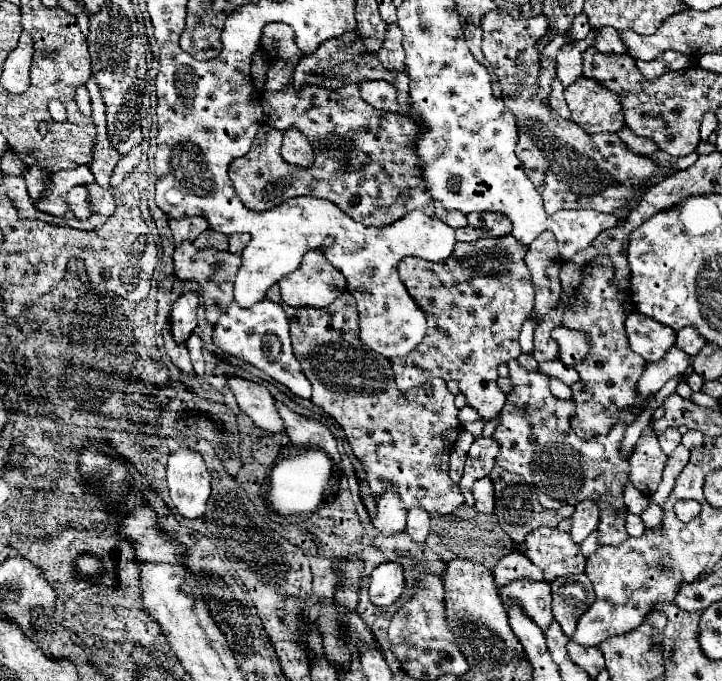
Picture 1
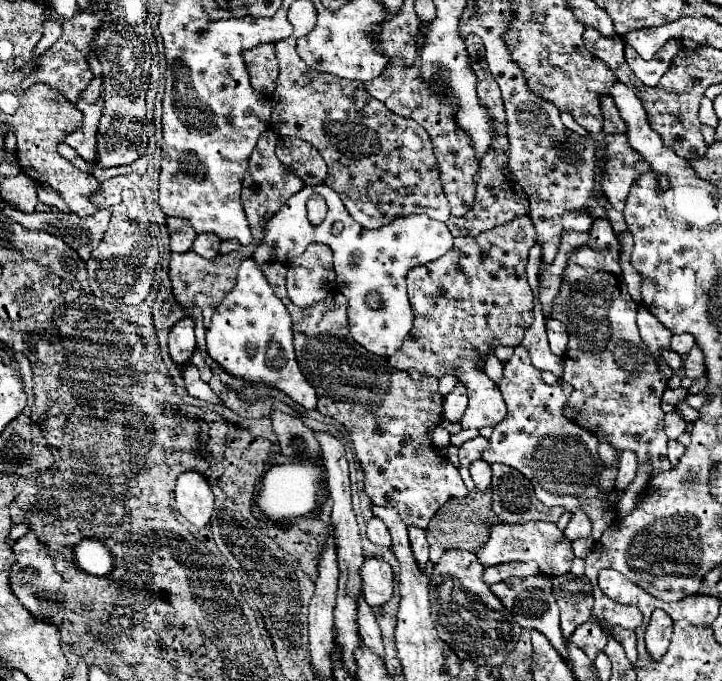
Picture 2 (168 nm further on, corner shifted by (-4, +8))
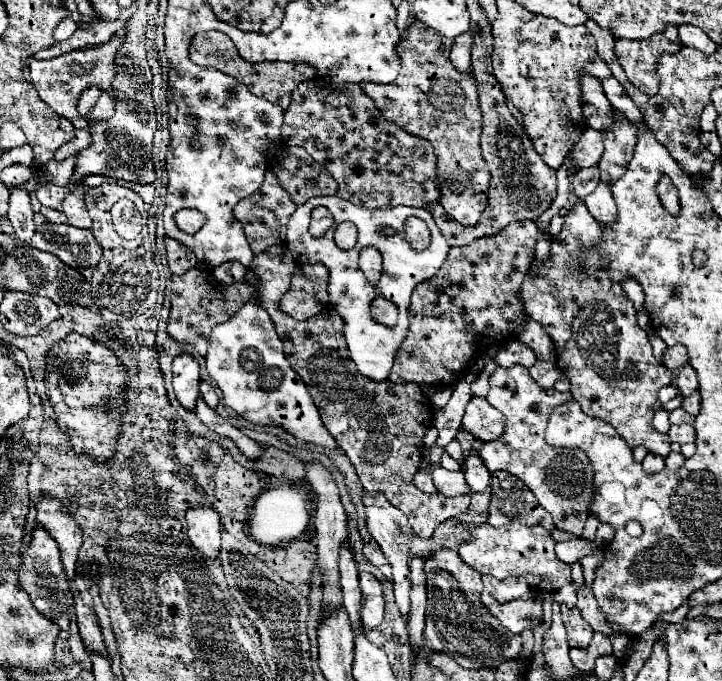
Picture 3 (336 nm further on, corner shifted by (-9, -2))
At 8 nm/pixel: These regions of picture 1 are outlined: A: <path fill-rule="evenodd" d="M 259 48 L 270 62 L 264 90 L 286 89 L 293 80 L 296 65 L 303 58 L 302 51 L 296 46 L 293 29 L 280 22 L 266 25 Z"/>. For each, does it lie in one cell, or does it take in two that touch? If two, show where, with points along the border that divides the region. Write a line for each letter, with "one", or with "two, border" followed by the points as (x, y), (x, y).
A: one

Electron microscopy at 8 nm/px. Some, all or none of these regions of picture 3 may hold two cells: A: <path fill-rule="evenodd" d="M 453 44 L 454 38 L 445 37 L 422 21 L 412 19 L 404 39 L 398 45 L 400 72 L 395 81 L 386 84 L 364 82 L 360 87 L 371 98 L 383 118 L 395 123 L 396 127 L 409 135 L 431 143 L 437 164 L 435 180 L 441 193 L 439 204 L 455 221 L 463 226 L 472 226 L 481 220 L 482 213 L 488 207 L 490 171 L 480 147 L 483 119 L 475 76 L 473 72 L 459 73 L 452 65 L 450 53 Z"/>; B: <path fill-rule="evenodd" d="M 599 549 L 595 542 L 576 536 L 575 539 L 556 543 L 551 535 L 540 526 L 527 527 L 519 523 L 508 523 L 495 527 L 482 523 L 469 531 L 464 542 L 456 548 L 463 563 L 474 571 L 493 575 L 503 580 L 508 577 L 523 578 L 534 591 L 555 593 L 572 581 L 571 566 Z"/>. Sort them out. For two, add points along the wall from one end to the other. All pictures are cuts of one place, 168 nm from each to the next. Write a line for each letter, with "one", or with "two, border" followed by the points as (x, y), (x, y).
A: one
B: two, border (556, 543), (553, 549), (554, 554), (570, 566)

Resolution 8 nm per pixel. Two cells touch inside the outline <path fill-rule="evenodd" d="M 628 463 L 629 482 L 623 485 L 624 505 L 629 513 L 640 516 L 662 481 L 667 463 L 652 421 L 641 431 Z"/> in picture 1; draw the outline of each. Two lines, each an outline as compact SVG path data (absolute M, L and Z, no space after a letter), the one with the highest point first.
M652 421L641 431L628 463L629 483L642 495L651 498L662 481L663 469L667 463L667 456L660 447Z
M625 483L623 485L624 505L629 513L641 515L642 511L646 509L650 498L642 495L632 483Z

